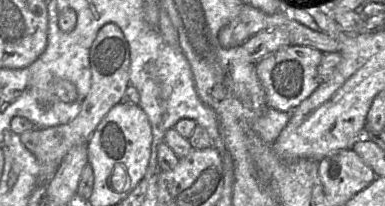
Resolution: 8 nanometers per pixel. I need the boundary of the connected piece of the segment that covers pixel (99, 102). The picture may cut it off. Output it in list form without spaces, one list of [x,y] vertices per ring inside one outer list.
[[[108,23],[104,25],[98,31],[90,49],[91,88],[82,103],[81,110],[78,115],[67,124],[47,128],[35,128],[24,131],[19,135],[21,142],[36,157],[37,163],[39,165],[38,185],[47,184],[56,173],[62,159],[68,153],[68,151],[76,145],[84,143],[87,144],[94,130],[99,125],[101,120],[106,116],[109,110],[114,105],[122,102],[124,93],[127,87],[130,85],[129,67],[130,49],[122,30],[114,23]]]

